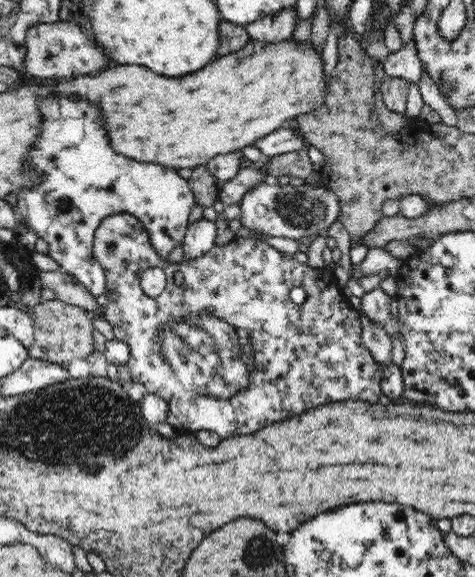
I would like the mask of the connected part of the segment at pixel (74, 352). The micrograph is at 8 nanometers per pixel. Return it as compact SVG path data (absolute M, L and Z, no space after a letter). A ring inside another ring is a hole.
M53 299L44 301L43 304L33 308L32 312L35 344L29 351L29 357L61 366L68 365L74 359L86 359L95 352L92 335L96 325L82 308Z

